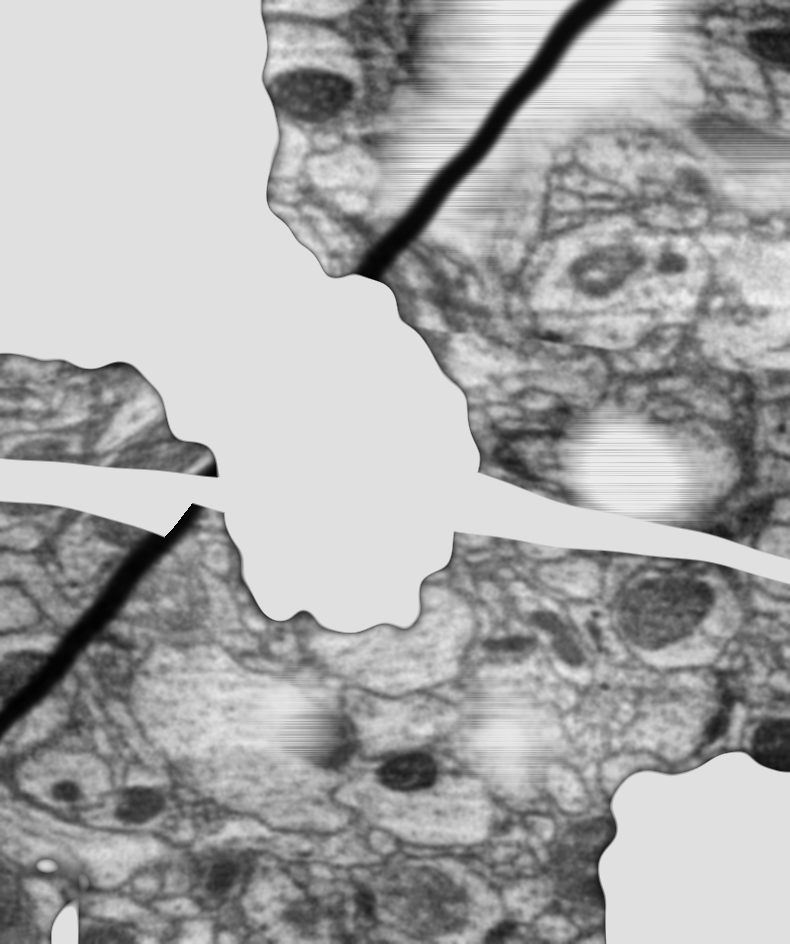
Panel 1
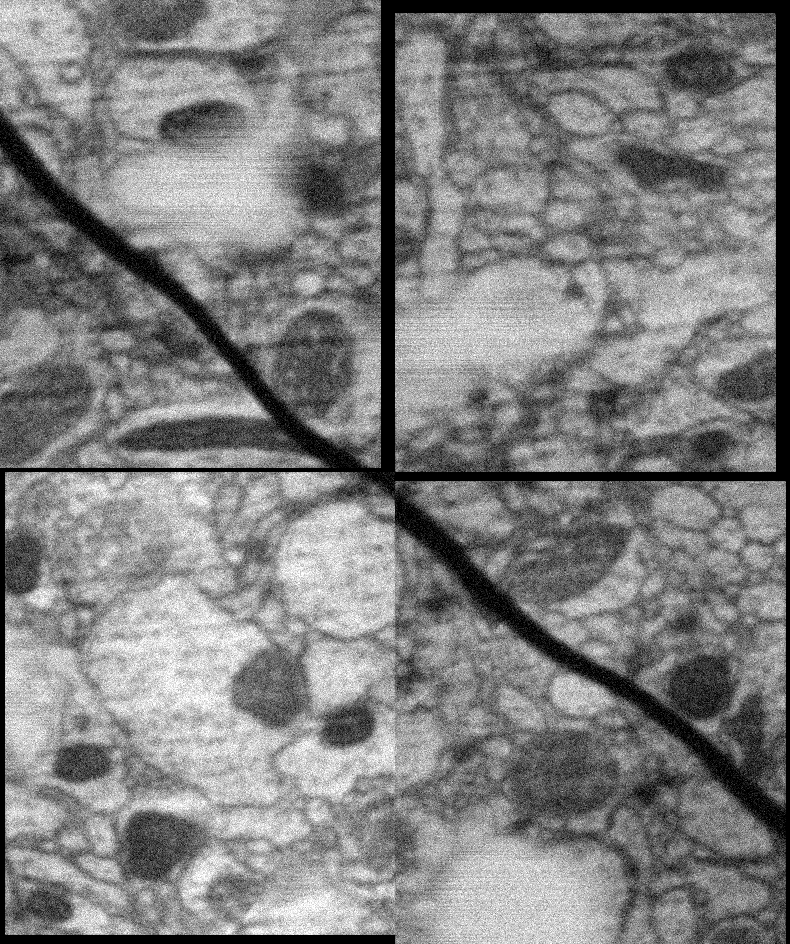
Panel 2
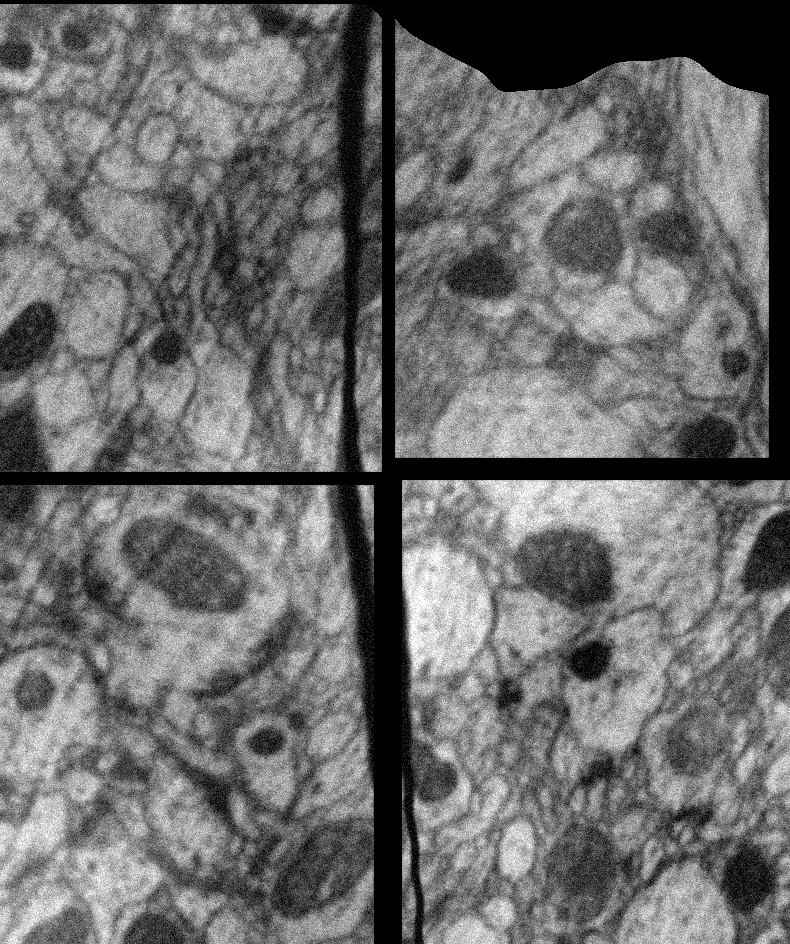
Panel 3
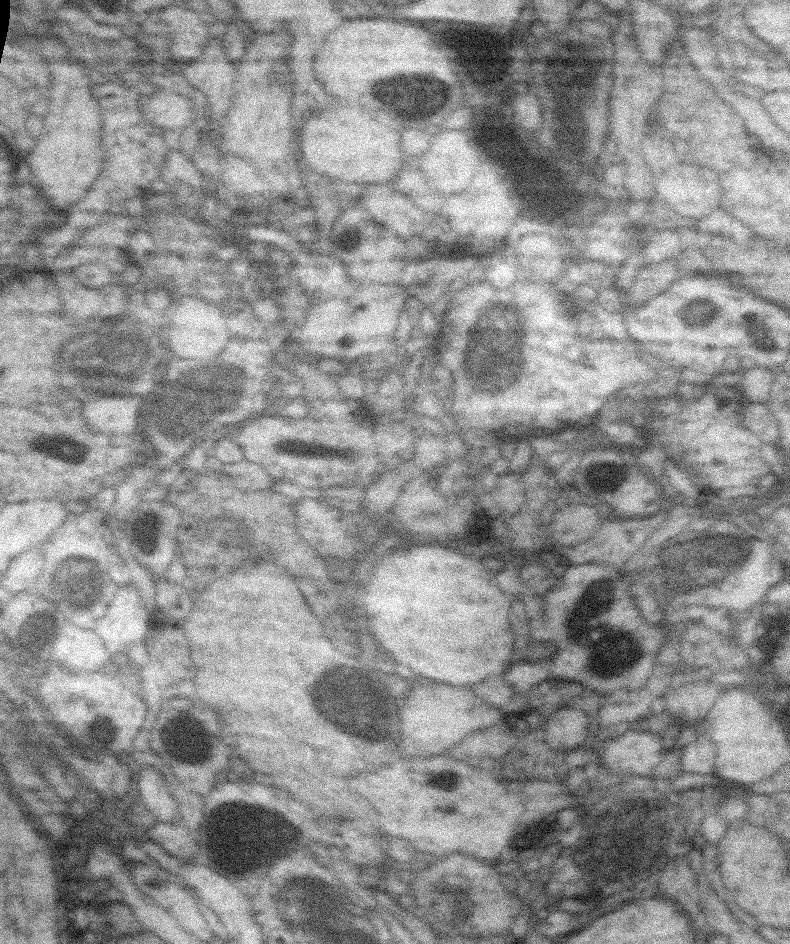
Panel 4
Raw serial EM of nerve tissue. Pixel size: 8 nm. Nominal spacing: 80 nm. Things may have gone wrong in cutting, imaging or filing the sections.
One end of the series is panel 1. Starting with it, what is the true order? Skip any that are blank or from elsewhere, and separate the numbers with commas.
1, 2, 3, 4

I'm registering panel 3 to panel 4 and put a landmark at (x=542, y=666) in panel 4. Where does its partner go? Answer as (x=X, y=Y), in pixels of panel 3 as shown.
(x=455, y=713)

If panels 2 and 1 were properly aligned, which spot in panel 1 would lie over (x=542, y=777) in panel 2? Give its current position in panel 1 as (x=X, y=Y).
(x=584, y=861)

